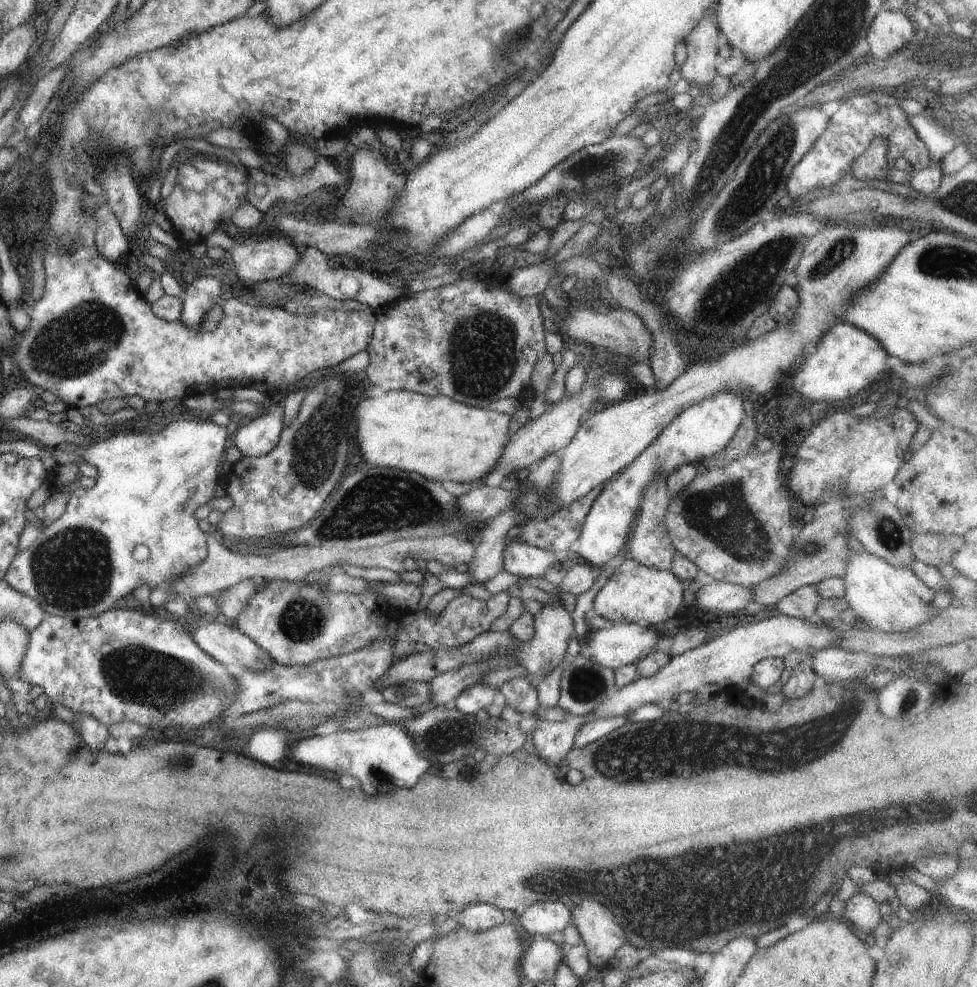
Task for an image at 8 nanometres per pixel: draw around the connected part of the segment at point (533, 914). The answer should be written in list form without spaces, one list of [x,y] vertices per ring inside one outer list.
[[[537,901],[518,911],[521,928],[529,935],[548,937],[572,922],[571,907],[559,901]]]

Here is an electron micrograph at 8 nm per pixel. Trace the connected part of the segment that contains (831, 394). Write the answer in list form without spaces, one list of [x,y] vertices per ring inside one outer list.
[[[841,321],[835,323],[827,332],[819,339],[811,352],[805,352],[804,361],[798,366],[798,369],[791,376],[792,388],[799,392],[803,398],[811,400],[816,407],[822,406],[827,402],[837,402],[854,396],[867,388],[867,386],[876,387],[883,379],[883,372],[888,369],[885,360],[889,358],[885,349],[875,340],[874,336],[868,335],[864,330],[858,329],[852,324]]]

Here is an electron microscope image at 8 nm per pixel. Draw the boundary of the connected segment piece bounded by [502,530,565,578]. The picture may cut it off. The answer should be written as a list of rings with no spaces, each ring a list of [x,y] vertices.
[[[514,530],[503,547],[502,571],[513,576],[539,578],[539,576],[543,577],[550,568],[555,569],[562,561],[565,561],[565,556],[562,554],[538,549],[523,541],[513,541],[516,535]]]

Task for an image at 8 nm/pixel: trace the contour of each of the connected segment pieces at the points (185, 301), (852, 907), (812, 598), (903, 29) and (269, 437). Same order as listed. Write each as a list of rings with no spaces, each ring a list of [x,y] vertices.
[[[200,276],[194,278],[188,287],[181,293],[182,309],[179,320],[190,330],[201,330],[199,324],[203,315],[219,302],[221,284],[213,277]]]
[[[863,893],[853,895],[844,904],[842,917],[853,928],[868,934],[882,921],[881,914],[879,914],[879,903]]]
[[[812,584],[803,585],[780,598],[773,606],[782,615],[790,617],[807,618],[814,613],[819,601],[822,599],[818,595],[816,588]]]
[[[882,7],[868,24],[865,40],[868,54],[876,59],[884,59],[917,37],[913,32],[909,10],[889,11]]]
[[[276,395],[273,403],[263,410],[262,416],[255,417],[243,425],[233,436],[233,442],[243,457],[258,457],[269,452],[278,441],[282,424],[282,402]]]

